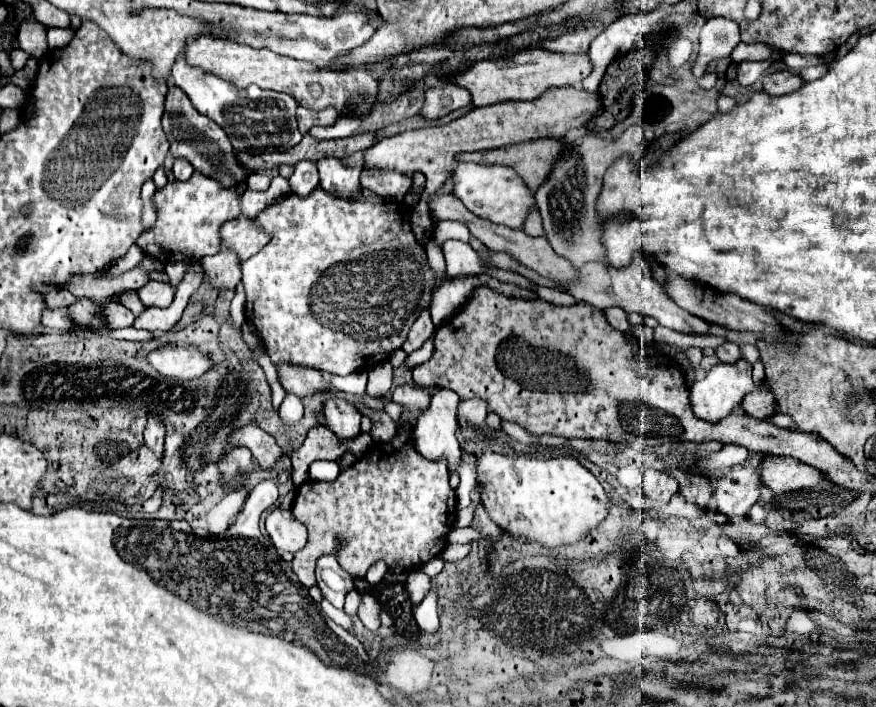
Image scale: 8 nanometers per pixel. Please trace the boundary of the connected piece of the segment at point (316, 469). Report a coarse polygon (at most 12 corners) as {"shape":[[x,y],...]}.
{"shape":[[314,461],[312,481],[334,481],[340,473],[336,461]]}

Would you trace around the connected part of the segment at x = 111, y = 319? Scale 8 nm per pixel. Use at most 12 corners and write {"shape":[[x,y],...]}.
{"shape":[[108,301],[108,327],[132,325],[132,311],[120,301]]}

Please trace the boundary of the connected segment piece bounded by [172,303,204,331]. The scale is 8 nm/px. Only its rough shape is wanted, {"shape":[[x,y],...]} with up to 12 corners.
{"shape":[[190,303],[172,331],[192,325],[202,317],[204,305]]}

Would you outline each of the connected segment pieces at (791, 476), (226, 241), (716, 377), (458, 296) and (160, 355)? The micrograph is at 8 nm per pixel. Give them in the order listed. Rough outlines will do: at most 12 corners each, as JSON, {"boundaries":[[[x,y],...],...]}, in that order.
{"boundaries":[[[770,455],[762,483],[774,493],[814,487],[824,473],[790,457]],[[238,215],[222,225],[222,245],[246,261],[270,235],[254,217]],[[746,359],[716,363],[690,387],[698,419],[724,419],[754,389]],[[488,275],[444,279],[436,289],[430,315],[440,327],[464,307]],[[196,345],[160,347],[148,355],[158,373],[196,379],[214,365]]]}

